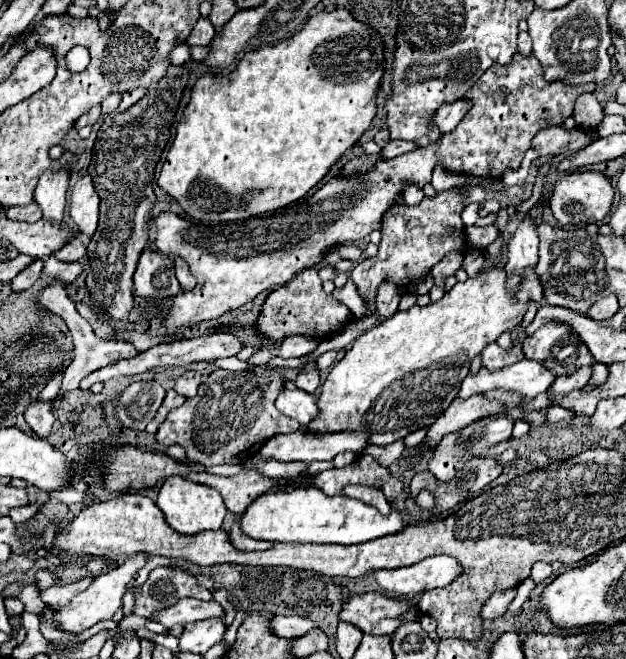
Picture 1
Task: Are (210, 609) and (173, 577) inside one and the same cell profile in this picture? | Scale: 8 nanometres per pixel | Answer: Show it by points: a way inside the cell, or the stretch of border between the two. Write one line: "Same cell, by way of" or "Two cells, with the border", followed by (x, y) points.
Two cells, with the border (151, 619), (157, 611), (174, 606), (179, 599), (185, 597), (196, 598), (203, 602), (212, 600)

